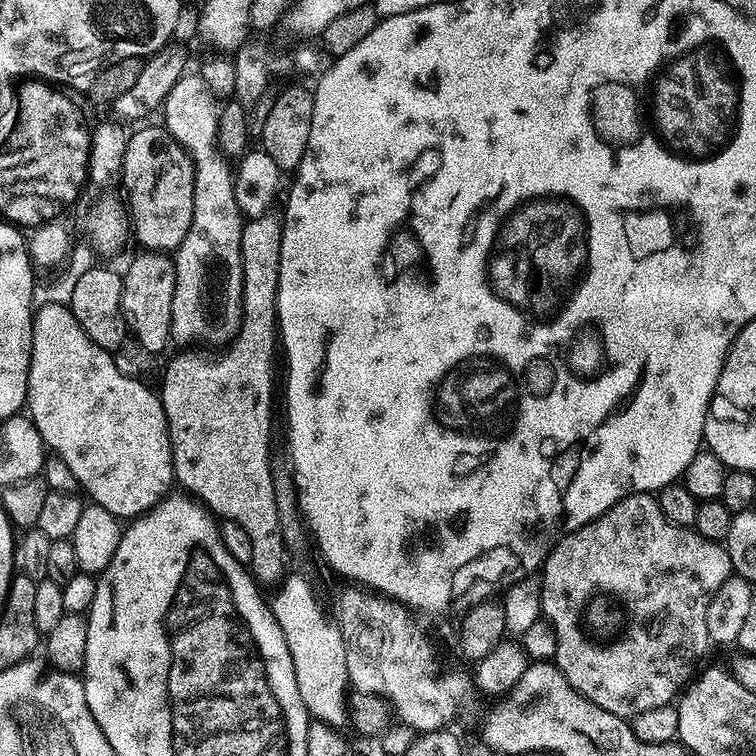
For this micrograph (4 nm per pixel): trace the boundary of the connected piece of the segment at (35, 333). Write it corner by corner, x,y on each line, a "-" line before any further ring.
67,304
37,307
32,317
32,353
28,375
26,412
45,445
70,466
77,485
88,491
87,499
121,518
143,516
173,487
172,447
168,423
159,395
140,380
127,376
116,365
109,349
98,346
78,326

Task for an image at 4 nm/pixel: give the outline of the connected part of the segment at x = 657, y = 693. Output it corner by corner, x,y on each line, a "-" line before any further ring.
633,492
622,498
606,514
602,514
592,523
566,534
552,547
552,553
546,557
539,573
540,589
542,590
543,619
551,624
558,640
556,647
555,665
562,670
562,674
590,702
602,706
602,710
610,710
610,714
631,718
642,714
642,710
654,710
654,706
666,706
673,703
681,695
682,689
693,679
697,671
696,663
704,656
704,651
710,648
707,634
706,614
715,592
733,575
734,565
730,562
727,547
721,541
707,540
698,534
696,529
674,526
662,514
655,495
646,492

